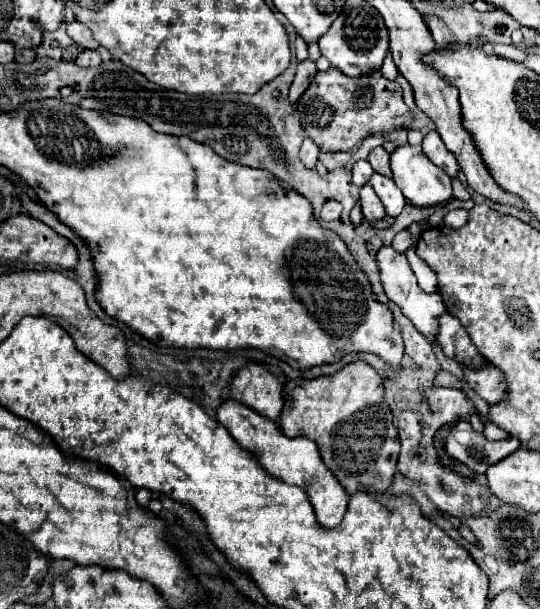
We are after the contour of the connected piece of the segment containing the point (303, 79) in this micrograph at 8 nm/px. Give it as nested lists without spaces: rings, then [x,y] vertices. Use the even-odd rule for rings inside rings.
[[[311,60],[299,62],[295,80],[293,80],[291,90],[289,90],[289,102],[291,102],[291,104],[297,104],[297,98],[301,98],[301,94],[309,88],[309,82],[313,82],[313,74],[315,74],[315,72],[317,72],[315,62],[311,62]]]

